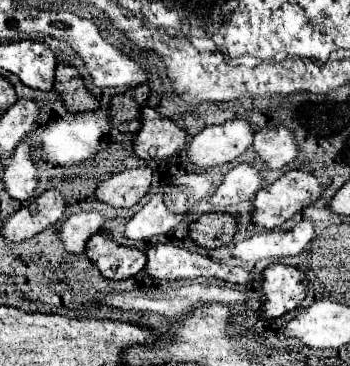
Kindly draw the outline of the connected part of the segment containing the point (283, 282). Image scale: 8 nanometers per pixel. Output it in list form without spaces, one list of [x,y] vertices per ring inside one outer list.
[[[268,265],[262,271],[262,315],[260,319],[276,319],[294,311],[306,297],[308,279],[300,269],[288,265]]]

